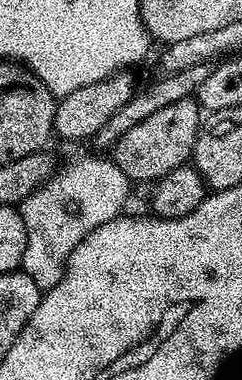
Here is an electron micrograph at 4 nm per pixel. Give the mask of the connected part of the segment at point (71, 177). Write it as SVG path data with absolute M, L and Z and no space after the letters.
M112 159L101 160L89 168L63 167L43 186L34 190L19 211L25 220L26 244L21 268L41 290L60 282L69 255L94 228L124 213L133 183Z

